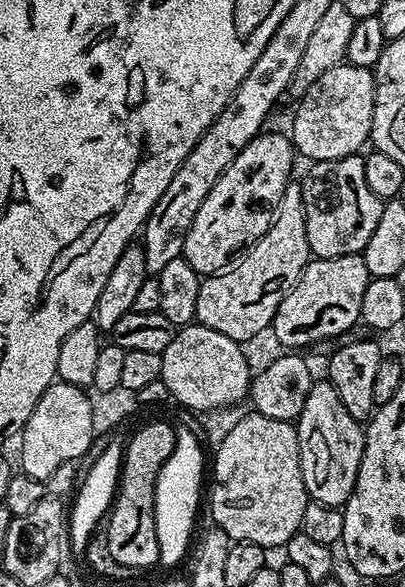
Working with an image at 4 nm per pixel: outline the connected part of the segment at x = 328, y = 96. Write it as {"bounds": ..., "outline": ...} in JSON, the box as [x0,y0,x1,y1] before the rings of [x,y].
{"bounds":[291,61,377,163],"outline":[[[348,61],[323,73],[305,95],[296,100],[297,112],[293,115],[291,130],[296,154],[313,163],[358,154],[373,134],[376,88],[377,80],[370,68],[351,65]]]}

